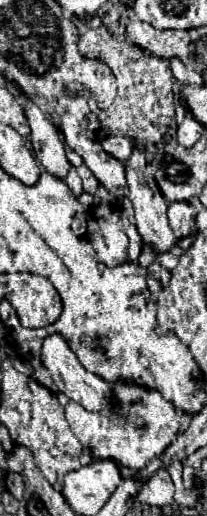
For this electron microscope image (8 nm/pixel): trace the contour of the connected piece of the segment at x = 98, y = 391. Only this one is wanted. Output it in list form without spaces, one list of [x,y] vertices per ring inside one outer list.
[[[48,334],[48,338],[42,344],[42,364],[48,369],[58,369],[58,376],[62,378],[58,390],[68,400],[80,402],[86,410],[98,410],[98,412],[110,412],[112,410],[112,406],[110,406],[110,384],[104,378],[100,378],[98,374],[88,372],[78,362],[76,354],[70,350],[68,340],[62,334]]]

